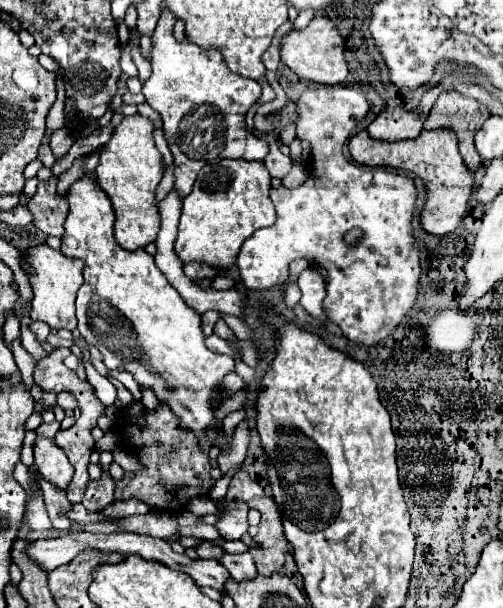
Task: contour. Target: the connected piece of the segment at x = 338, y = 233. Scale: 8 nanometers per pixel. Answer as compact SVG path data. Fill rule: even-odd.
M321 86L305 89L297 105L297 137L307 141L313 149L313 175L307 183L297 189L273 187L269 191L277 211L277 219L271 227L253 233L239 251L237 267L247 289L269 289L281 285L287 279L287 265L299 257L323 265L329 271L329 287L325 297L325 315L329 321L341 327L343 335L353 343L375 345L389 337L395 327L409 315L417 299L417 283L421 275L419 249L411 235L411 217L415 209L415 185L409 177L389 173L385 169L367 169L349 163L343 155L343 145L349 141L351 131L367 115L369 103L359 91L348 86ZM359 227L365 237L359 239L357 247L343 243L345 231Z

